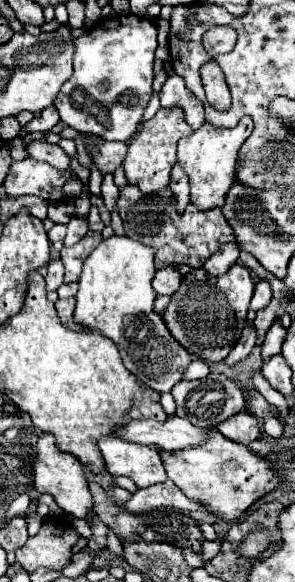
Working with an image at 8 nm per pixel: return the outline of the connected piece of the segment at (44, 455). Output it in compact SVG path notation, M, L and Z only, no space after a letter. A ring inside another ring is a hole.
M40 433L32 469L34 469L34 487L38 493L50 493L56 499L56 503L74 517L86 517L92 511L90 505L92 495L88 491L88 483L86 483L88 479L84 475L84 469L80 469L80 461L70 453L62 453L54 445L54 437L50 433Z

